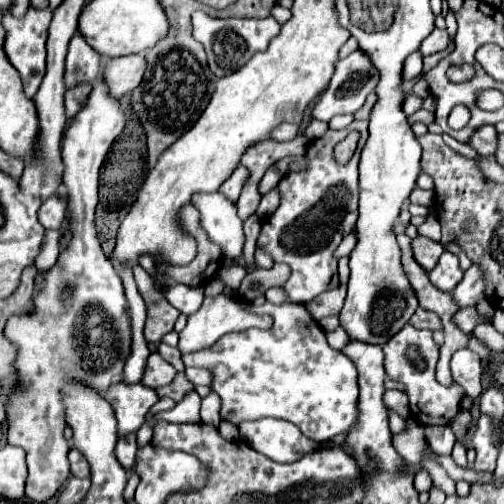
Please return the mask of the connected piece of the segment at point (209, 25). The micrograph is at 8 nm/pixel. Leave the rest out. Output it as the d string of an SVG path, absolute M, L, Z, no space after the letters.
M203 12L193 14L193 34L195 34L193 38L205 46L209 68L217 78L223 78L223 76L233 74L235 70L241 70L253 54L267 50L271 38L275 38L279 34L279 30L281 30L281 26L275 18L263 18L263 20L227 18L227 20L219 20L219 18L209 18Z

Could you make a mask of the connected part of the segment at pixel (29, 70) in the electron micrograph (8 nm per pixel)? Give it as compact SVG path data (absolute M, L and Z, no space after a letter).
M29 8L23 18L5 18L3 26L7 30L5 38L5 52L9 62L17 68L23 80L23 90L27 98L33 98L41 86L43 74L45 74L45 40L47 40L47 28L51 22L51 10L35 10Z

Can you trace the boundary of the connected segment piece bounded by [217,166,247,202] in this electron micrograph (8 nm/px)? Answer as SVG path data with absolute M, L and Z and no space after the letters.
M239 166L231 174L231 178L227 178L227 182L223 182L223 186L217 192L219 194L227 194L227 198L231 198L231 202L233 202L233 200L237 200L237 196L241 192L241 186L243 186L245 180L247 180L247 170L243 166Z

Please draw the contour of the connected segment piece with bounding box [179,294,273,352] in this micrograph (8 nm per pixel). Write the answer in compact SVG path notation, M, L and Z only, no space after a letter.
M219 294L215 298L205 298L203 306L195 314L189 316L187 326L179 334L179 350L181 352L195 352L195 350L209 348L221 336L225 336L229 332L243 332L243 330L249 330L249 328L261 328L261 330L271 328L271 324L273 324L271 316L257 316L257 314L245 312L243 304L247 304L247 302L241 300L241 298L227 298L223 294Z

